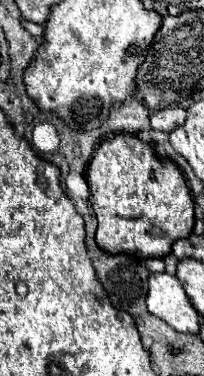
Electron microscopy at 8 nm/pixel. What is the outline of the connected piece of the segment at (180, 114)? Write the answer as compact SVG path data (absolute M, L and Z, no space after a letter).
M170 106L164 110L156 110L150 116L150 126L152 130L160 130L160 132L172 132L176 126L184 124L186 120L186 110L180 106Z

